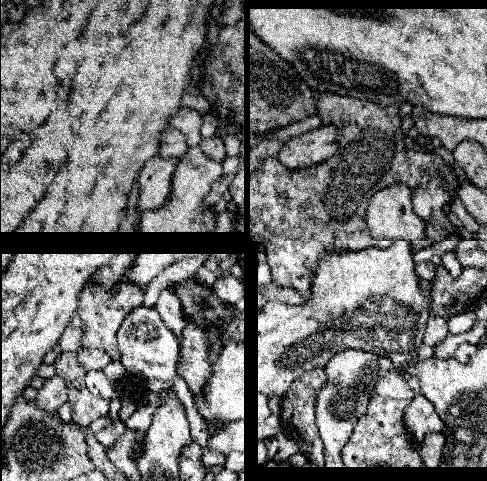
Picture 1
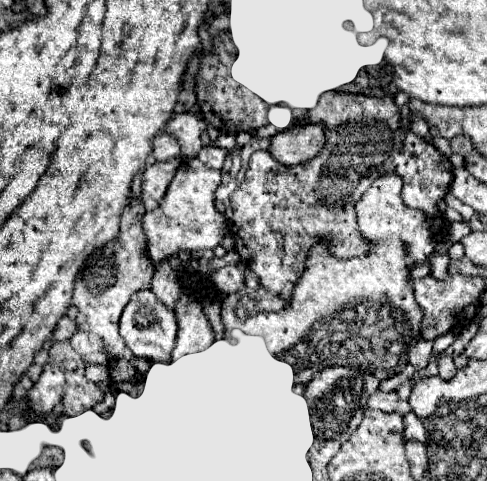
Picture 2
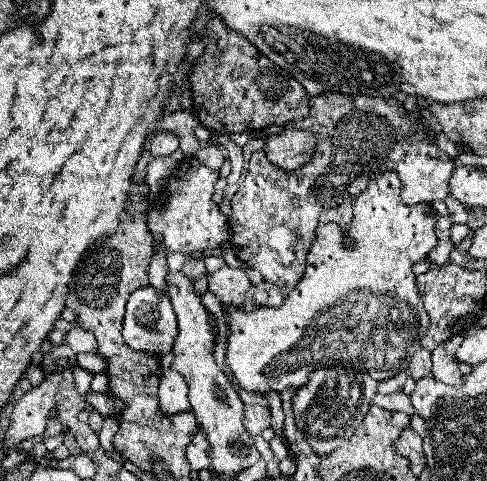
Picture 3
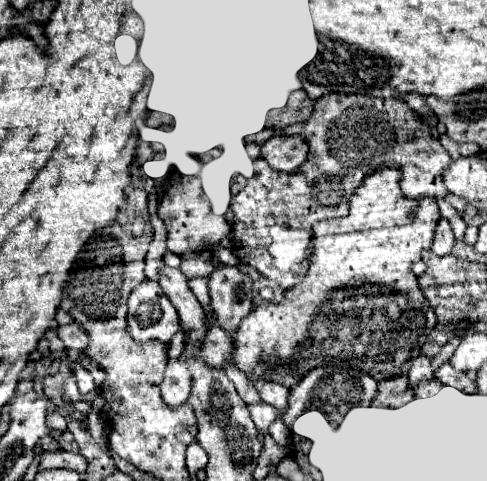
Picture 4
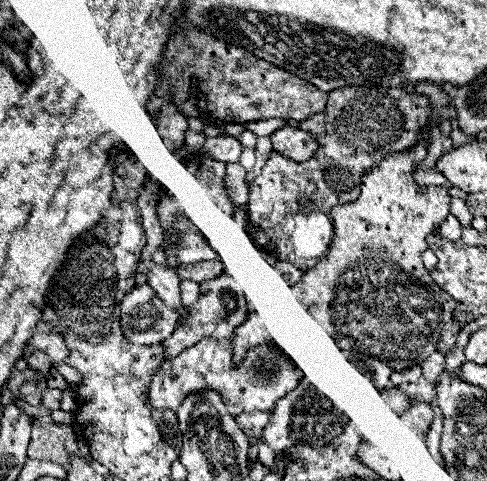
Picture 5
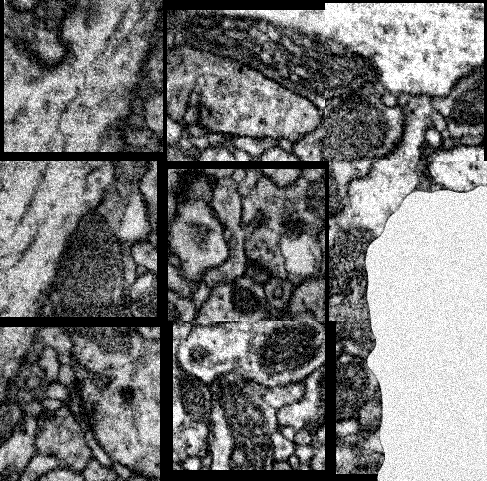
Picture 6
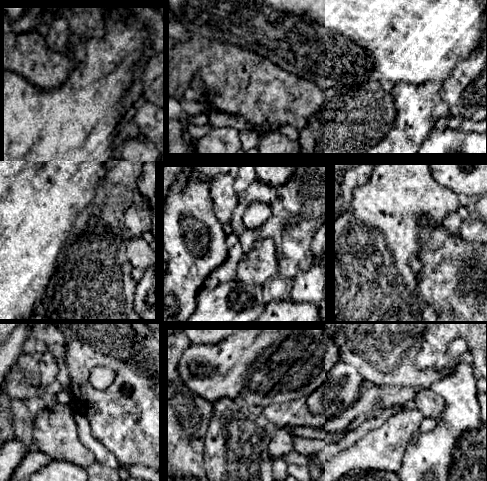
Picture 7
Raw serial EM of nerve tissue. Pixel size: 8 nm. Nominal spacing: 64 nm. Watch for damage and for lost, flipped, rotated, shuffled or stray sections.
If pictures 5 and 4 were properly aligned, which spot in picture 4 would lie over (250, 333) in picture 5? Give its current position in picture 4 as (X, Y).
(262, 324)

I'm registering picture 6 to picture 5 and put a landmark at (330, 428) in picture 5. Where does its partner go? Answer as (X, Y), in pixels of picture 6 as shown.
(353, 411)

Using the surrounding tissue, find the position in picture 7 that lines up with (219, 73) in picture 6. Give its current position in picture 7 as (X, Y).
(222, 55)

